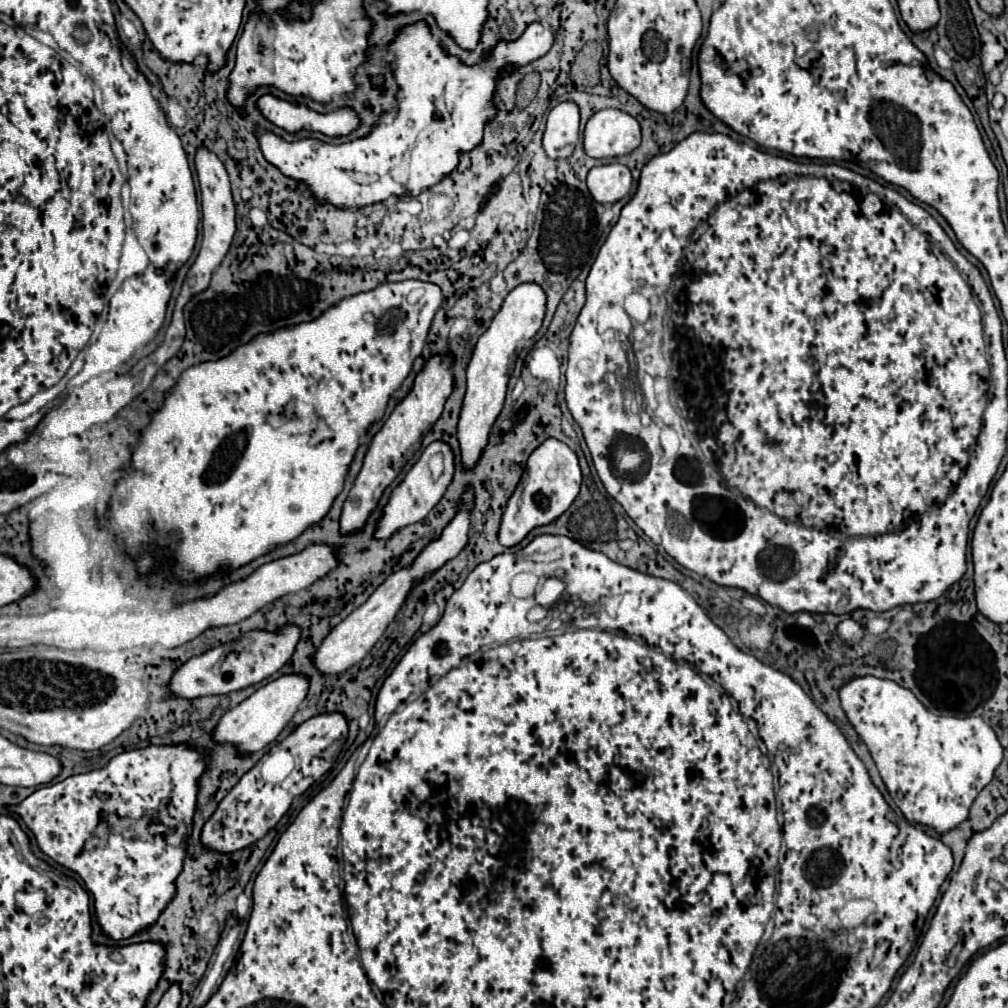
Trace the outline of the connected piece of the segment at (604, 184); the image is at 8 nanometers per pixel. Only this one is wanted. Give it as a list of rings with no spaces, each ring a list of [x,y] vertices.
[[[621,163],[611,165],[599,165],[593,167],[587,175],[587,187],[595,201],[599,203],[617,203],[623,199],[633,185],[633,177],[629,167]]]

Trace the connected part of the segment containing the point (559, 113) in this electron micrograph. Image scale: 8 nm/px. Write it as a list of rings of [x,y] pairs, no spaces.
[[[563,101],[549,111],[543,133],[543,149],[551,159],[565,159],[573,153],[579,139],[579,107],[575,101]]]

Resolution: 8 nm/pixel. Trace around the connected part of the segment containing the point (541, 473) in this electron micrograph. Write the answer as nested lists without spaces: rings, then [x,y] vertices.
[[[547,439],[543,445],[539,445],[531,453],[521,483],[523,483],[523,493],[517,493],[517,491],[513,493],[501,519],[499,543],[505,547],[519,545],[535,527],[553,523],[571,507],[581,487],[579,459],[575,451],[571,451],[563,441]]]

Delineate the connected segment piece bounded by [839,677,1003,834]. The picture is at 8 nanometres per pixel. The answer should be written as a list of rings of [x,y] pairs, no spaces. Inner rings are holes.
[[[857,677],[841,687],[839,697],[847,719],[869,747],[869,753],[881,773],[891,799],[901,809],[907,821],[933,827],[943,834],[968,817],[970,806],[993,779],[995,770],[1003,759],[1003,747],[989,723],[985,723],[981,717],[933,715],[909,689],[899,687],[889,679]]]

